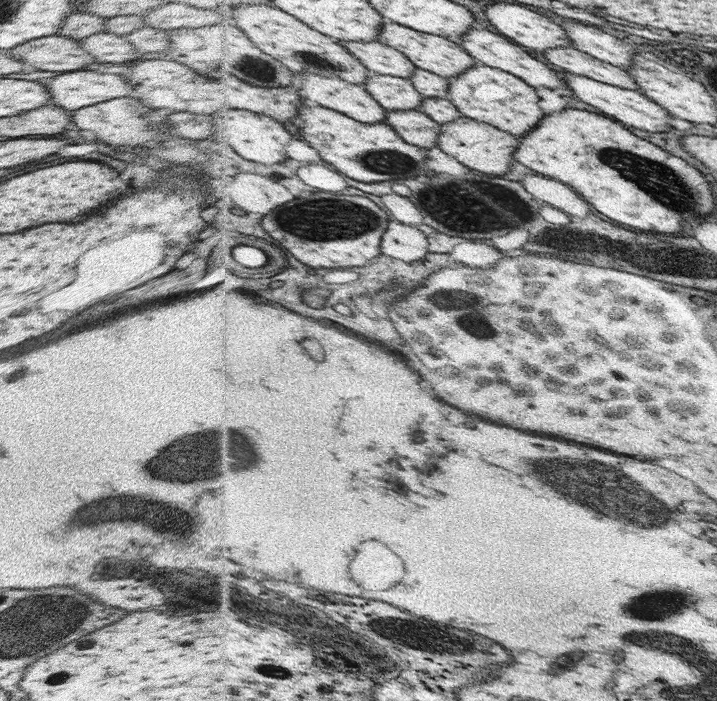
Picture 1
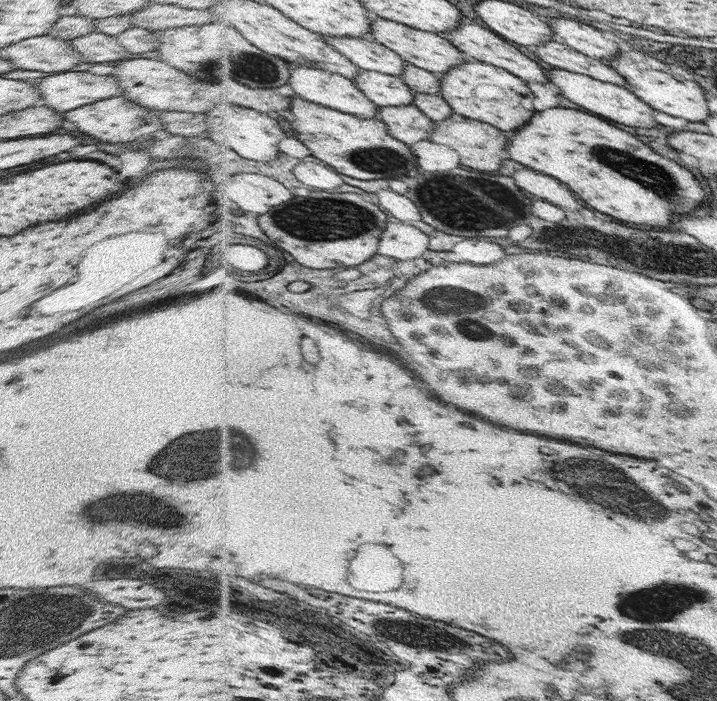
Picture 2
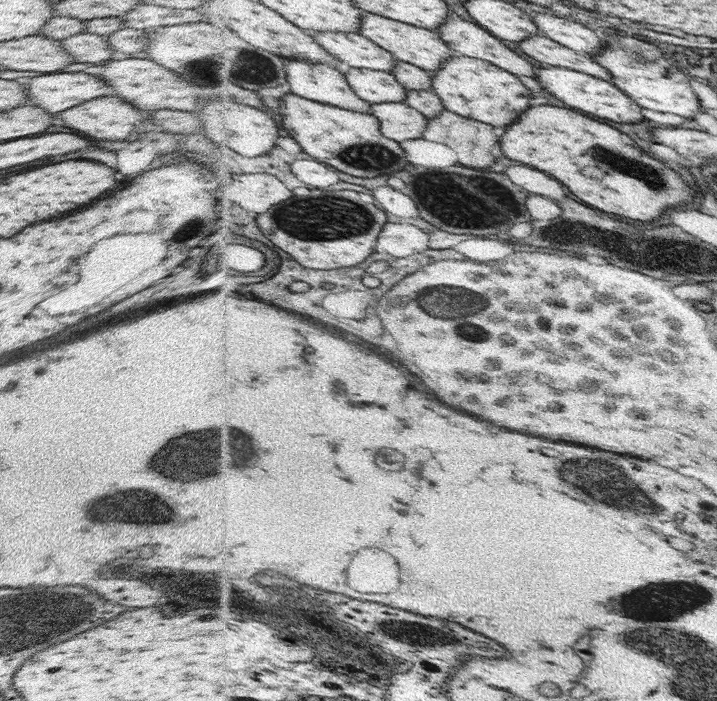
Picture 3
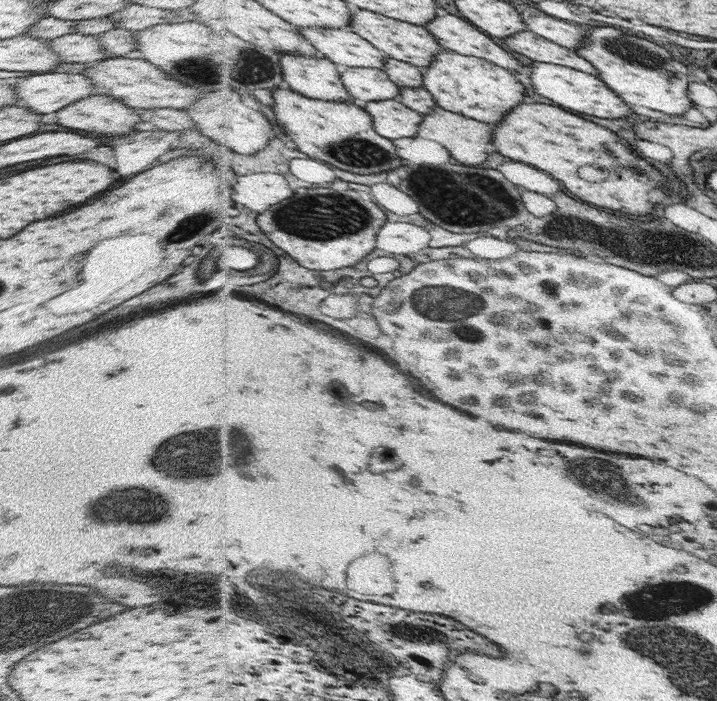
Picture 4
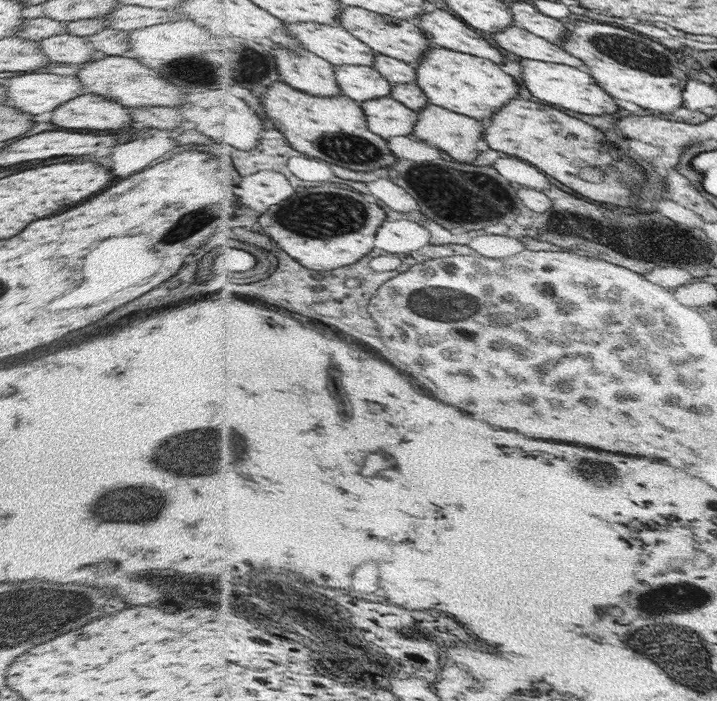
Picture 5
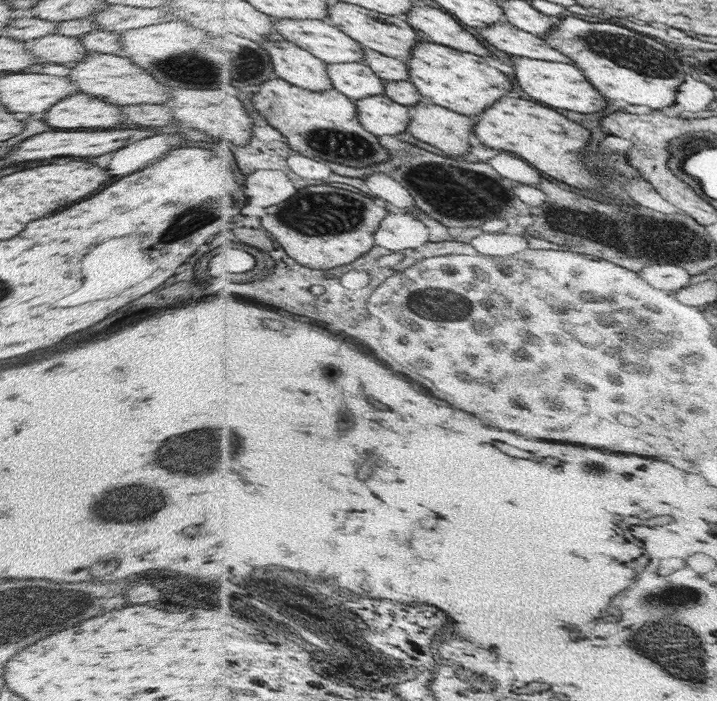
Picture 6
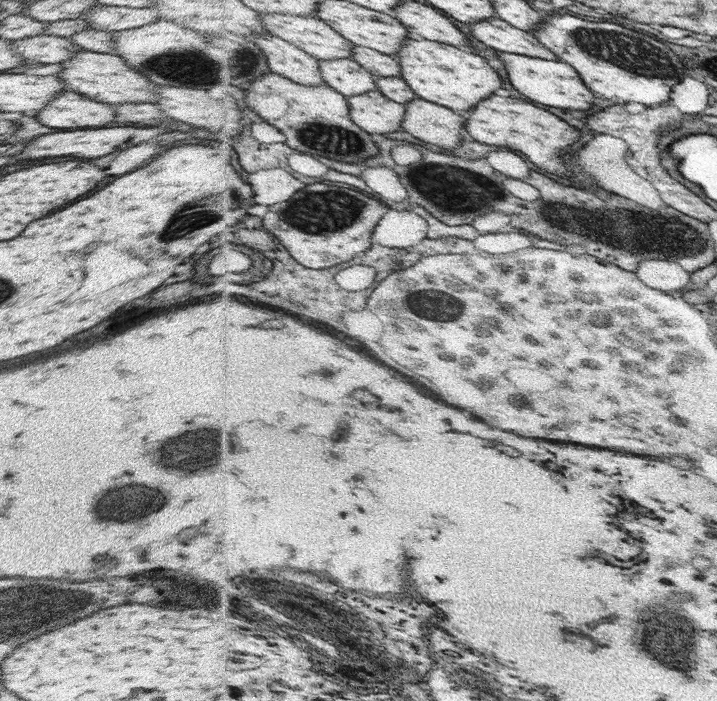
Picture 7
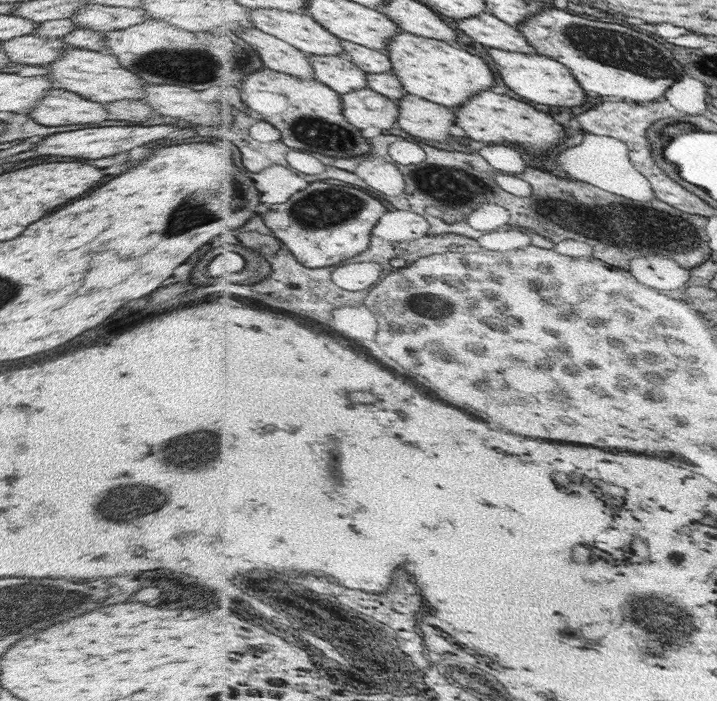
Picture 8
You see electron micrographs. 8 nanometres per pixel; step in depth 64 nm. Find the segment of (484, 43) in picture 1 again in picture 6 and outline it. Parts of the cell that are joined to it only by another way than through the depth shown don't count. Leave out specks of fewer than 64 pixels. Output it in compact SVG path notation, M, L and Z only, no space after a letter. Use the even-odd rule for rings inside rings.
M415 6L407 12L405 18L426 41L476 53L478 56L490 56L488 49L448 11L430 6Z

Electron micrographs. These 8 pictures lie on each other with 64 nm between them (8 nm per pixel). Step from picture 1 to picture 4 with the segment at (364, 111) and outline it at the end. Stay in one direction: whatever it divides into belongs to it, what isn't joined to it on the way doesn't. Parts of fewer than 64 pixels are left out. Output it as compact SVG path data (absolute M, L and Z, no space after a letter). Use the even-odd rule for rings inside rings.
M281 53L285 80L296 92L306 96L329 100L348 101L366 108L349 90L341 73L343 68L328 57Z

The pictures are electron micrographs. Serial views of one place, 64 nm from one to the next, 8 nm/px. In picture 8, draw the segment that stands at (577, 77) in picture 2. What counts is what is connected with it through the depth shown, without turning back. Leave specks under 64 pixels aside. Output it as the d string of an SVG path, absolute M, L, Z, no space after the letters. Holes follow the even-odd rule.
M486 47L488 56L496 62L498 74L502 77L504 84L516 92L522 98L528 98L530 102L550 106L580 106L586 102L585 90L575 79L574 73L567 65L558 60L548 58L538 53L526 54L521 52L510 52L497 48Z

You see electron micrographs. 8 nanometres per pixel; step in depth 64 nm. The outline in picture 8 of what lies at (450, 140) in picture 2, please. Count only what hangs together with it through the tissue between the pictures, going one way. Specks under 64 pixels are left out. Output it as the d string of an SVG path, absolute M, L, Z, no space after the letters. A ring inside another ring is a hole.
M408 93L398 100L401 115L398 126L418 140L446 142L457 124L457 114L450 107Z

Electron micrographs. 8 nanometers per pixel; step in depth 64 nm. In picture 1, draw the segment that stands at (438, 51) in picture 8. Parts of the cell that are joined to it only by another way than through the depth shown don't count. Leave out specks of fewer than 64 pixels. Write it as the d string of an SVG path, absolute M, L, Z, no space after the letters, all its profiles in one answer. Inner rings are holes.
M477 63L460 76L452 77L449 99L456 104L462 114L472 120L483 122L520 138L539 125L546 115L538 106L536 89L512 73L499 68Z

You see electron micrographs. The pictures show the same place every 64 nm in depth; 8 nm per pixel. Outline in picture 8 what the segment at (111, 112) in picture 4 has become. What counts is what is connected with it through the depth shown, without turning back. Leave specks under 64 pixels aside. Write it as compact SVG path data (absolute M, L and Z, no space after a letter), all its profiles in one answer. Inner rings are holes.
M52 87L45 92L30 116L44 126L68 126L104 122L108 112L102 104L90 102L75 92Z

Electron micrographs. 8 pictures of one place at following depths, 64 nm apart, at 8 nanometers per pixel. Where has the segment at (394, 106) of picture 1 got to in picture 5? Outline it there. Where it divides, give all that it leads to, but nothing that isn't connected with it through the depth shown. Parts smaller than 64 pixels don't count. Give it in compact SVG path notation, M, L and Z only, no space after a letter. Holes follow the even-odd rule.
M337 65L336 72L343 94L360 103L392 97L394 83L375 66Z

